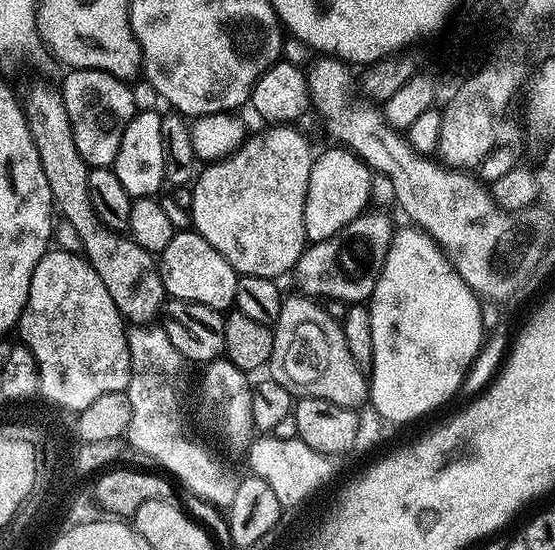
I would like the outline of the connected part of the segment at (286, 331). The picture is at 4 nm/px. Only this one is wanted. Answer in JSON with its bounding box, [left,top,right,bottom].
[268,292,370,410]

